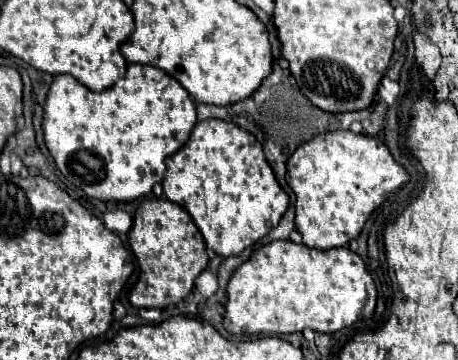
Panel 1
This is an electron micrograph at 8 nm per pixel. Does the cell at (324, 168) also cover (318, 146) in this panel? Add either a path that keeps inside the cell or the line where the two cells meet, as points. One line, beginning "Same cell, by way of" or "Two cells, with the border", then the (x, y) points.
Same cell, by way of (319, 157)

